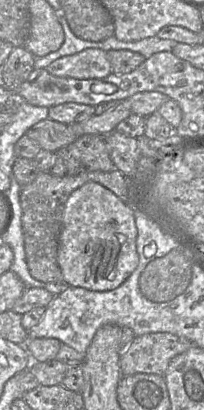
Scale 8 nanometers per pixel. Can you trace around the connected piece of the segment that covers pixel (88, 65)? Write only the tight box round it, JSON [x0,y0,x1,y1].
[45,48,111,79]

